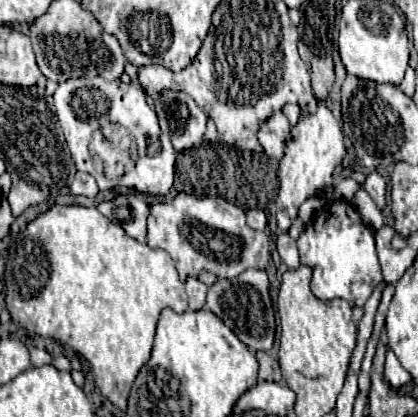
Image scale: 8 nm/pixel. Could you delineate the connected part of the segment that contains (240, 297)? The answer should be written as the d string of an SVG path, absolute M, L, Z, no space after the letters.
M246 269L242 275L234 279L218 279L208 289L206 307L214 315L218 315L236 337L250 347L250 351L268 351L274 345L274 309L268 295L268 275L262 269Z

